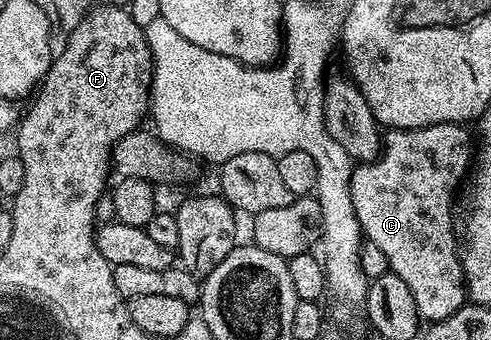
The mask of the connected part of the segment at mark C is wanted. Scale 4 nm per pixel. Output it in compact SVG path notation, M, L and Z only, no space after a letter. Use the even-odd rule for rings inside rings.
M456 122L411 130L387 129L378 157L373 162L355 165L350 171L352 208L356 208L356 220L365 241L376 244L384 252L389 273L400 276L412 288L418 317L427 323L452 316L468 302L456 245L456 226L450 223L454 218L454 193L472 166L472 134L466 130L469 129L465 125Z

